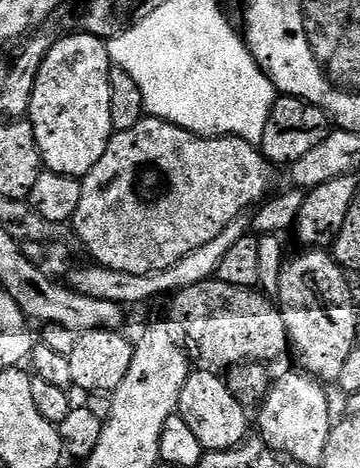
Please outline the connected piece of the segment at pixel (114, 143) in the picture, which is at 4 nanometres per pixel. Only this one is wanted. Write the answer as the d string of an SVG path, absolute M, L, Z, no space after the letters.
M144 117L133 128L114 132L101 161L97 161L97 165L93 165L93 169L89 169L89 173L82 176L81 205L77 205L77 213L73 220L73 235L76 240L79 238L83 242L84 249L95 258L92 260L100 267L117 269L121 273L145 273L146 275L157 273L161 269L169 269L169 265L177 265L177 261L193 253L193 249L201 249L201 245L209 245L209 241L213 241L213 237L217 237L217 233L221 233L221 229L225 229L229 221L233 221L238 215L250 212L256 205L264 202L272 194L271 182L275 179L275 171L276 168L254 143L236 139L234 135L218 137L195 135L177 125L166 123L164 119Z

